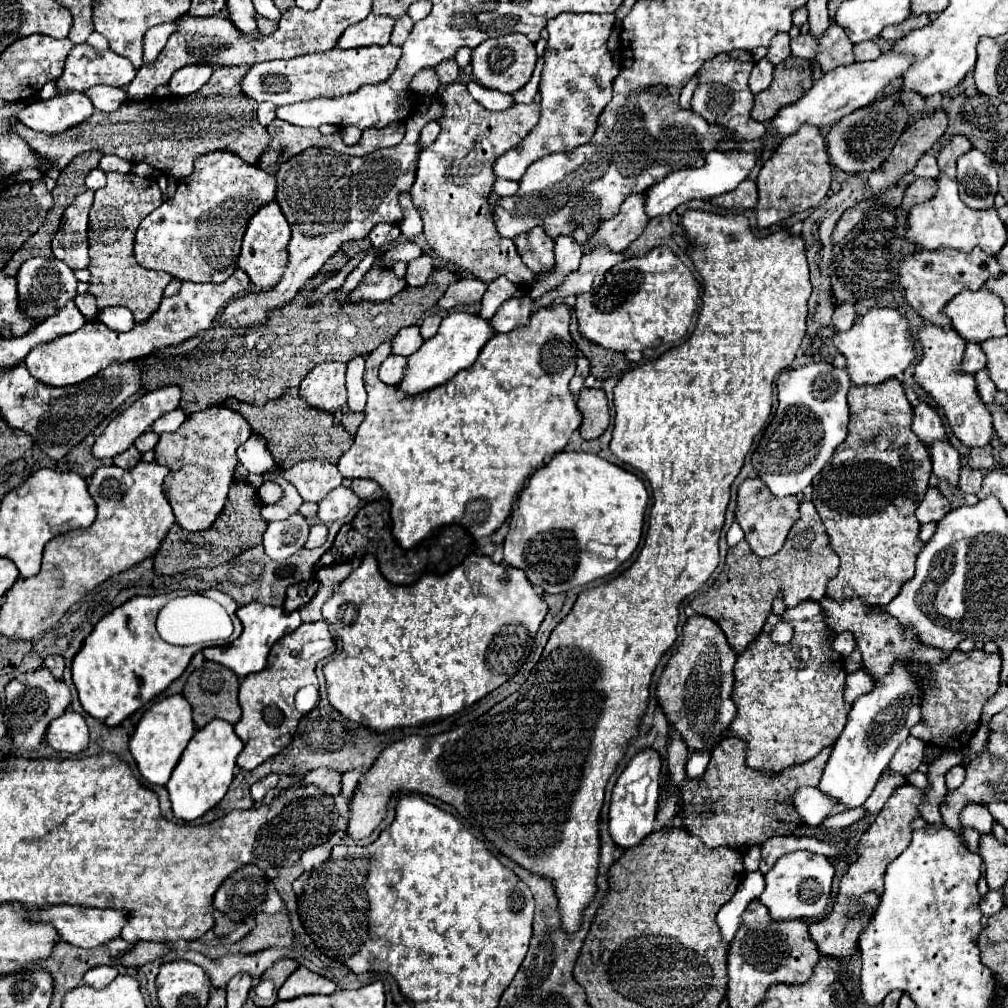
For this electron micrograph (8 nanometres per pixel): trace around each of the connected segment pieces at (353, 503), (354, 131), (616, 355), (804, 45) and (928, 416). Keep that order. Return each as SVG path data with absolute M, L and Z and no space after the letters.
M338 486L334 490L330 490L320 502L318 502L318 518L328 524L328 522L334 522L334 520L340 520L344 518L350 510L354 510L358 506L360 498L354 494L352 488L344 488L344 486Z
M346 126L346 128L340 130L340 136L342 136L346 146L352 146L352 144L356 144L360 140L360 130L356 126Z
M574 312L572 314L572 322L570 322L570 334L576 342L576 346L580 348L580 352L590 360L590 374L600 378L600 380L606 380L606 378L612 378L616 376L618 372L626 370L630 366L630 362L624 358L624 354L620 352L612 352L612 350L606 350L590 340L586 340L580 332L578 332L578 324L576 324L576 316Z
M832 24L822 38L812 38L810 34L798 34L792 38L792 56L806 58L806 60L818 60L822 64L824 72L834 70L836 66L852 64L854 62L854 44L848 40L846 32Z
M918 402L914 406L914 420L912 420L912 430L914 434L926 444L930 446L930 442L938 440L938 438L946 438L946 430L942 424L940 414L936 412L934 406L930 406L928 402Z

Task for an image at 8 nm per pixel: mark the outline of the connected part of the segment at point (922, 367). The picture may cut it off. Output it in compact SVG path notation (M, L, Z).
M926 324L920 330L920 342L922 342L922 360L916 366L914 382L922 386L928 396L934 400L934 404L940 406L944 412L954 436L968 448L982 448L992 440L994 428L992 428L992 414L986 408L986 404L978 396L974 374L962 374L962 354L964 354L964 340L958 336L956 330L938 328L934 324Z

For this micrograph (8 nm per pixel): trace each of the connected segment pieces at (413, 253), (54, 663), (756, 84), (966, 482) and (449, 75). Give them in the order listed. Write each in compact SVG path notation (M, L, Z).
M396 244L392 250L388 250L388 252L382 254L382 260L390 268L398 260L410 262L410 260L416 260L418 256L422 256L422 248L420 246L414 246L414 244Z
M48 656L48 658L44 660L44 668L48 668L50 674L52 674L56 680L62 680L64 658L62 658L62 656Z
M762 58L762 60L758 60L754 64L754 70L750 74L750 90L752 90L752 94L758 94L758 92L762 92L762 90L766 90L770 86L772 72L774 72L774 64L768 62L766 58Z
M962 466L960 468L958 488L964 494L976 494L982 488L982 480L984 480L984 472L982 470L970 470L968 466Z
M446 60L446 62L438 64L434 70L436 70L436 74L438 74L440 84L444 84L444 86L456 82L456 78L458 78L458 74L460 74L460 68L458 68L456 60Z

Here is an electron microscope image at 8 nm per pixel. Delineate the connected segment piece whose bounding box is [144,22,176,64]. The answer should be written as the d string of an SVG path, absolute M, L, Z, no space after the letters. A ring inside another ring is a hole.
M168 22L168 24L158 24L154 28L150 28L144 34L144 64L154 64L154 60L158 58L158 54L162 52L162 48L168 42L170 32L174 30L176 22Z

